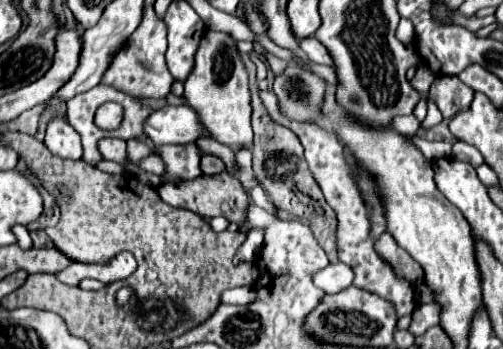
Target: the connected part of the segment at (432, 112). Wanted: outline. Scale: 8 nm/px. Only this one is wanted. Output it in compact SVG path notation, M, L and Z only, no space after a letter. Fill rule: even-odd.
M427 97L427 117L425 117L425 121L423 121L421 125L423 125L423 127L433 127L435 123L441 123L441 119L443 119L441 111L439 111L437 105Z

